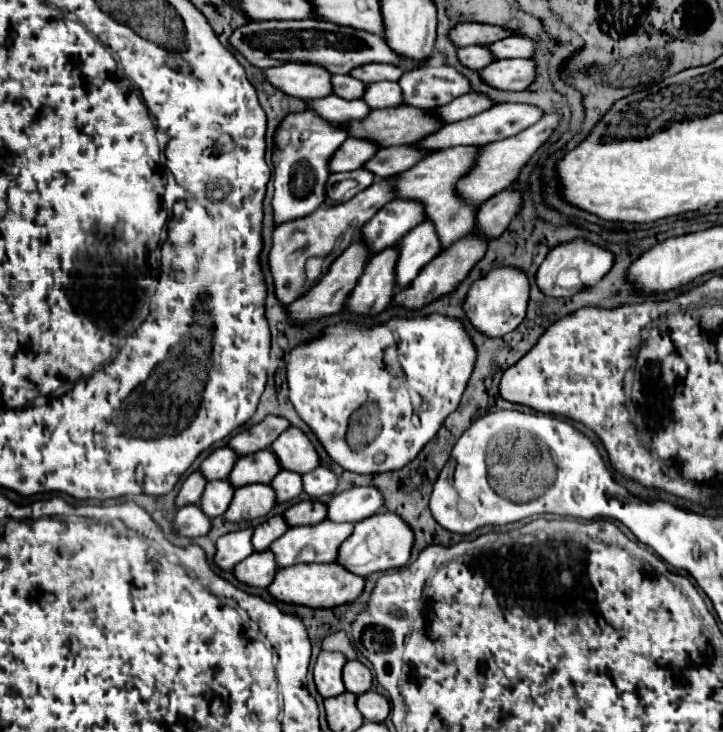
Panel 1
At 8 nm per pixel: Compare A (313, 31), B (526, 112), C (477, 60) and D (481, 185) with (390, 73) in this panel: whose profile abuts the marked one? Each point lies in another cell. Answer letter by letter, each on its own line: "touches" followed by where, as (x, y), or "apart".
A: touches (379, 62)
B: apart
C: apart
D: apart

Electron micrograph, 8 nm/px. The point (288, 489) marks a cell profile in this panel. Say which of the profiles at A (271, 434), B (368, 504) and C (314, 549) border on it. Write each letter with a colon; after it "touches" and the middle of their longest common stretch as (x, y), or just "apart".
A: apart
B: apart
C: apart

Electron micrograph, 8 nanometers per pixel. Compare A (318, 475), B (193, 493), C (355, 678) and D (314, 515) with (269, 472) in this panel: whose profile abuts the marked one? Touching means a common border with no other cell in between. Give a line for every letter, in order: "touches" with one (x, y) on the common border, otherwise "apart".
A: apart
B: apart
C: apart
D: apart

